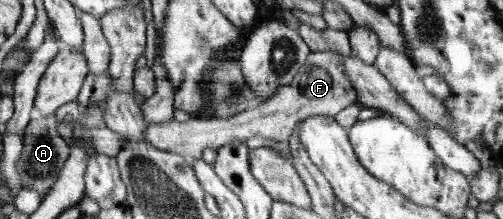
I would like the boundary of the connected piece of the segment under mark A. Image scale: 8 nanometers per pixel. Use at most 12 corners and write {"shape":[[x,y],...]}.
{"shape":[[34,113],[16,173],[44,198],[58,181],[70,145],[56,114]]}

